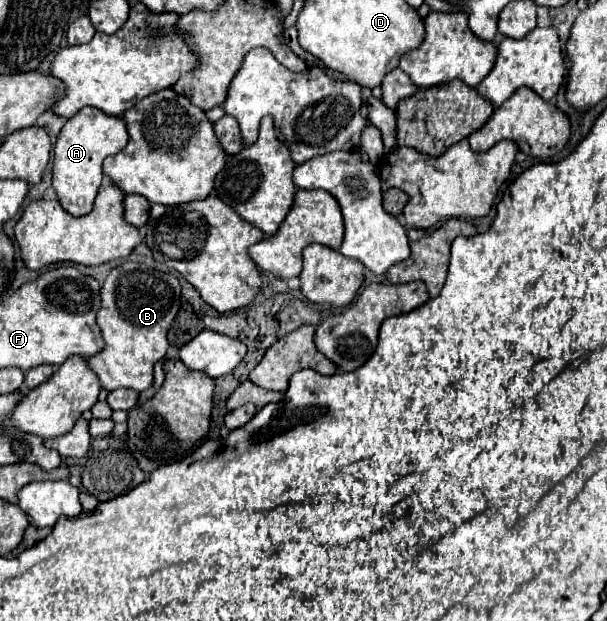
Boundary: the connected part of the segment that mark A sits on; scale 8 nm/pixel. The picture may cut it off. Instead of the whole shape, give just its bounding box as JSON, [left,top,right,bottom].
[52,108,128,216]

